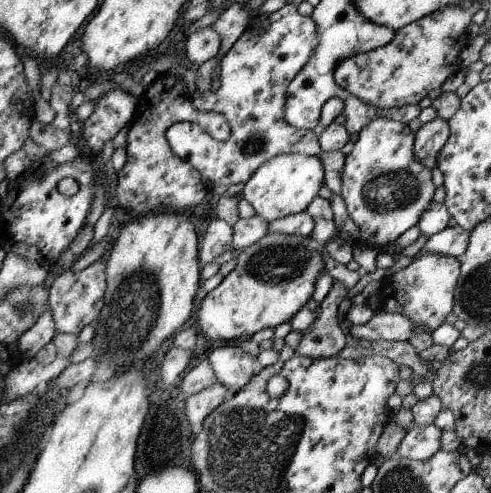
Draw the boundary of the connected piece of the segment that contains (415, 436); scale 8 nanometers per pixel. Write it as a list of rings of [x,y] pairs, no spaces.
[[[436,425],[411,428],[397,448],[396,456],[415,461],[428,460],[440,450],[442,431]]]

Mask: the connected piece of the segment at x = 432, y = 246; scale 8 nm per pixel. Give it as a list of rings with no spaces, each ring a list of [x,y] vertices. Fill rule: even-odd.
[[[458,224],[455,227],[446,227],[429,236],[422,252],[453,256],[461,260],[462,255],[466,252],[469,236],[470,233]]]

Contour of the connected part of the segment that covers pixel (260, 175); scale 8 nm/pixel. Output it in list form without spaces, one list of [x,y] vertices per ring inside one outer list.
[[[284,153],[267,160],[260,168],[257,168],[239,196],[248,200],[257,215],[272,222],[305,211],[324,184],[325,170],[319,156]]]

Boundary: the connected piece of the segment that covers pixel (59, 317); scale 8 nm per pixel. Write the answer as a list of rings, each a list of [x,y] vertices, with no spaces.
[[[95,260],[81,271],[68,269],[59,274],[49,288],[49,306],[54,317],[57,333],[79,334],[84,326],[92,324],[104,306],[104,293],[107,287],[105,268],[107,261]]]

